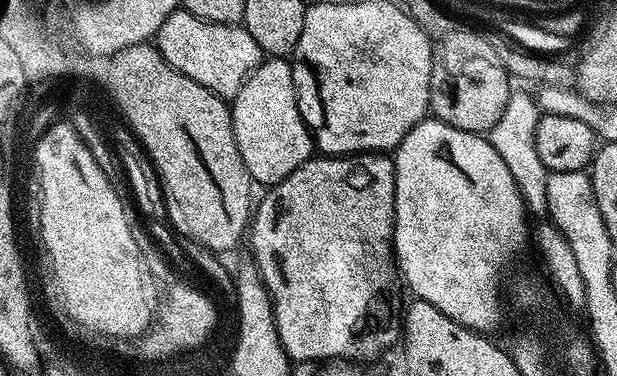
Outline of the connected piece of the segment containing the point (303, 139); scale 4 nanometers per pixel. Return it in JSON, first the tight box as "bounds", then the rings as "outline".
{"bounds":[231,58,315,186],"outline":[[[285,58],[262,59],[261,65],[249,75],[231,102],[235,142],[249,175],[258,185],[272,186],[283,182],[315,152],[315,136],[301,117],[297,84],[288,63],[290,61]]]}

